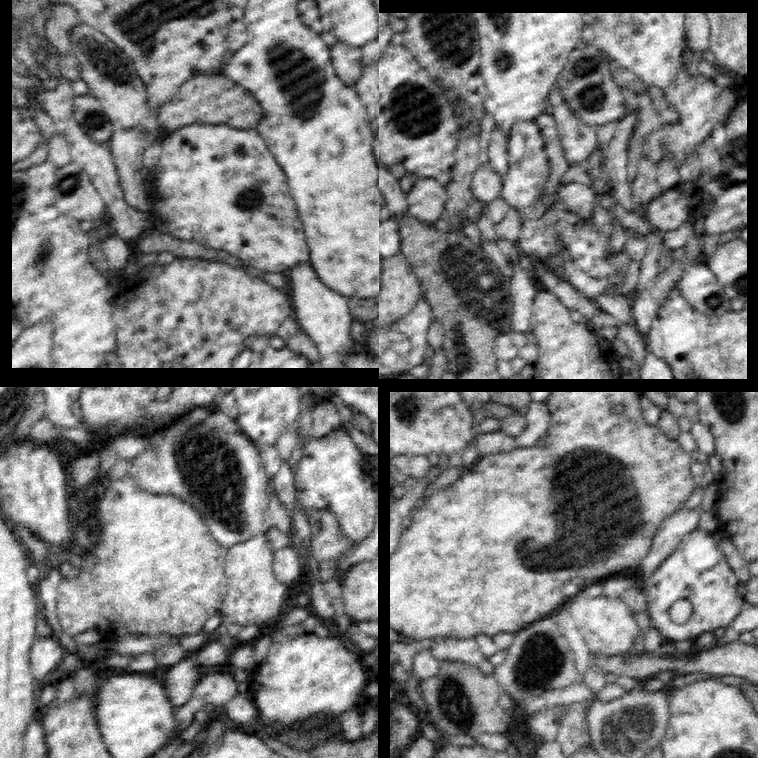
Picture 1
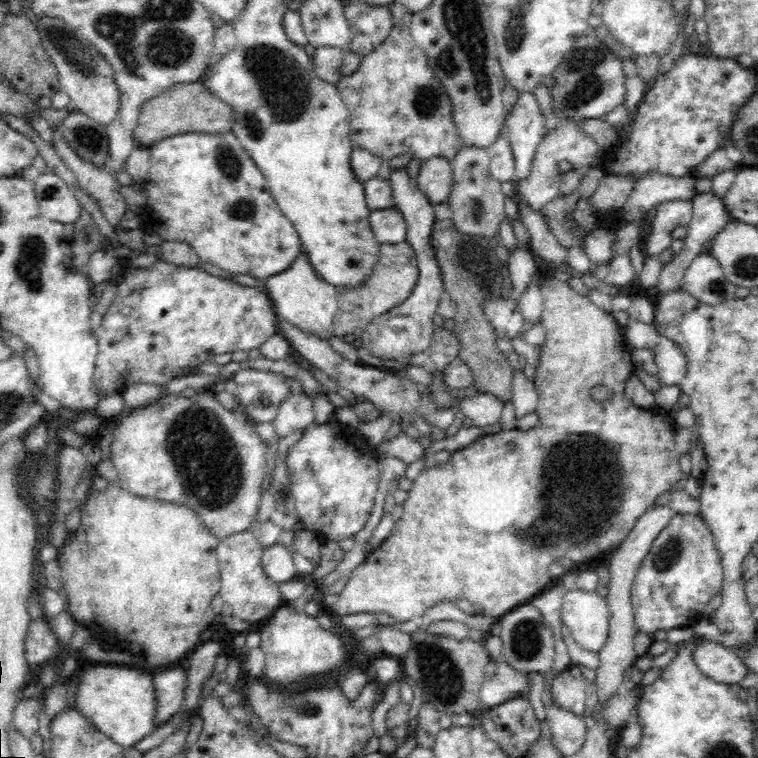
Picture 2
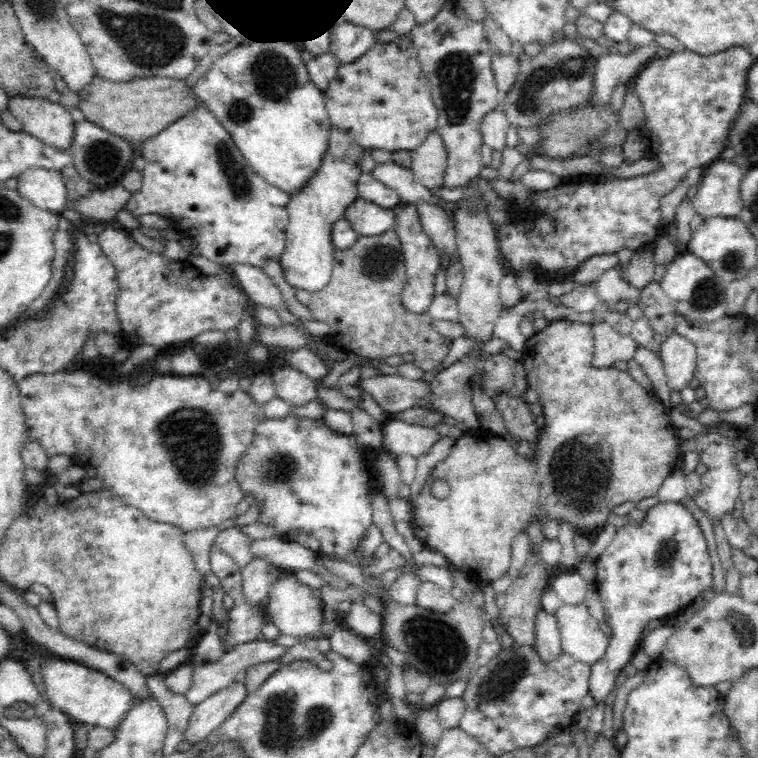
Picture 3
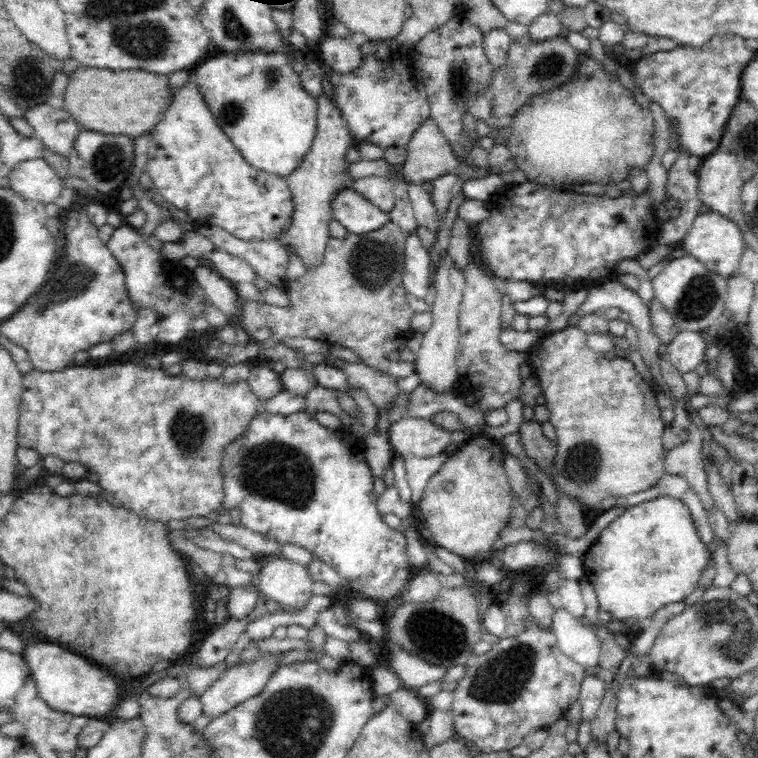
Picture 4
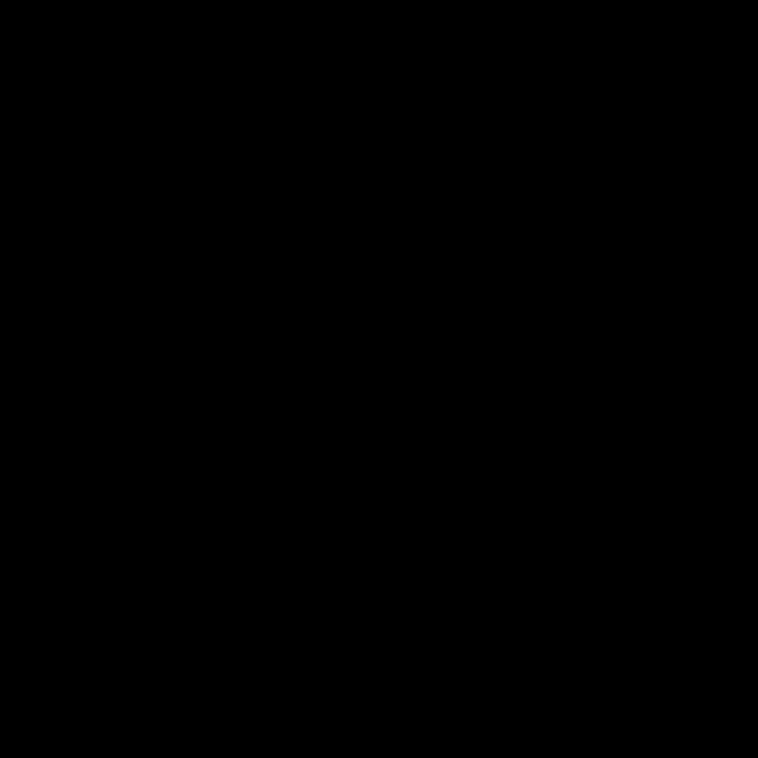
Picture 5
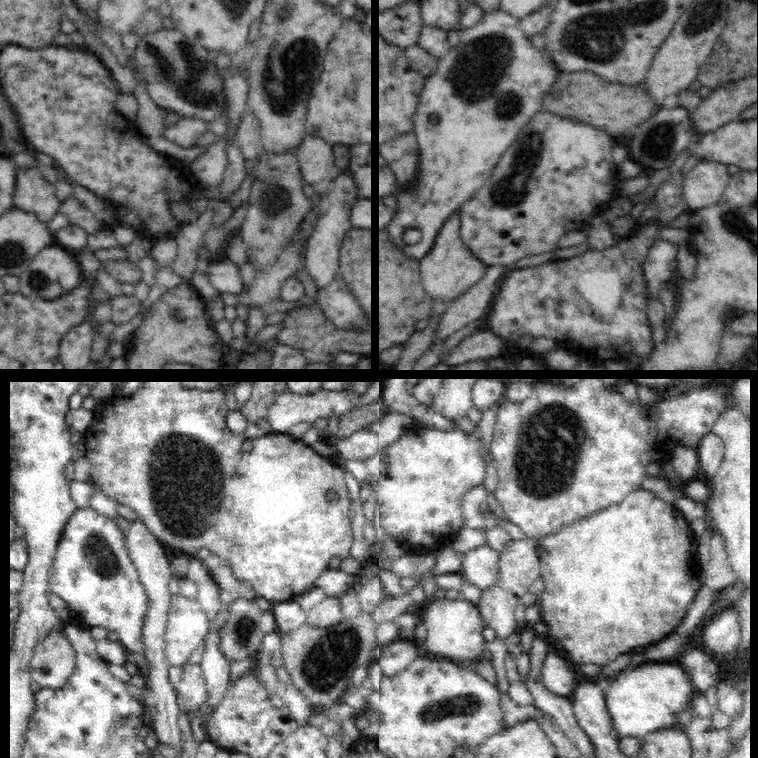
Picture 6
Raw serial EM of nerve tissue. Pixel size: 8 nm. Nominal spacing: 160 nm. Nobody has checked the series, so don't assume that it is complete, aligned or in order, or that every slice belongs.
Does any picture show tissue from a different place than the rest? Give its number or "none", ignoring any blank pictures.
none

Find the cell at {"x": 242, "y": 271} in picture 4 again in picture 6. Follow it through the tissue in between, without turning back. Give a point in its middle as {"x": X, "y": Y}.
{"x": 472, "y": 306}

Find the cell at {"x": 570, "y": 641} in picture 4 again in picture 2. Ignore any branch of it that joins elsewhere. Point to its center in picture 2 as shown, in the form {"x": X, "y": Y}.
{"x": 585, "y": 614}

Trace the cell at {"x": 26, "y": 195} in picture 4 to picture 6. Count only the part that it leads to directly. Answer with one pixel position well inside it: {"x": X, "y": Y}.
{"x": 702, "y": 186}

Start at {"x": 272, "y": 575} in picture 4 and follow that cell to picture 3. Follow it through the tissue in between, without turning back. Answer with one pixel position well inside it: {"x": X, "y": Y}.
{"x": 294, "y": 611}

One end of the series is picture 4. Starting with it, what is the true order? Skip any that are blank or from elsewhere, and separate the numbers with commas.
4, 3, 6, 2, 1

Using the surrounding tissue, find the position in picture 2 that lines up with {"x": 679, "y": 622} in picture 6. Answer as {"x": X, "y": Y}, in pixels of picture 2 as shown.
{"x": 69, "y": 622}

